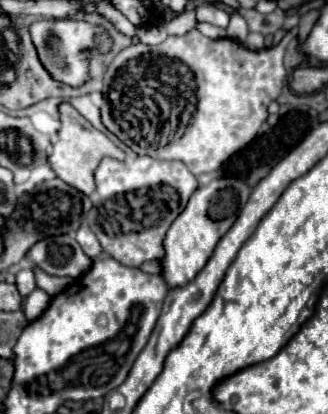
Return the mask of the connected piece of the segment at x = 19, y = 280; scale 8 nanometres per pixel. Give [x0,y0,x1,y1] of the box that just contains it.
[16,265,36,297]

